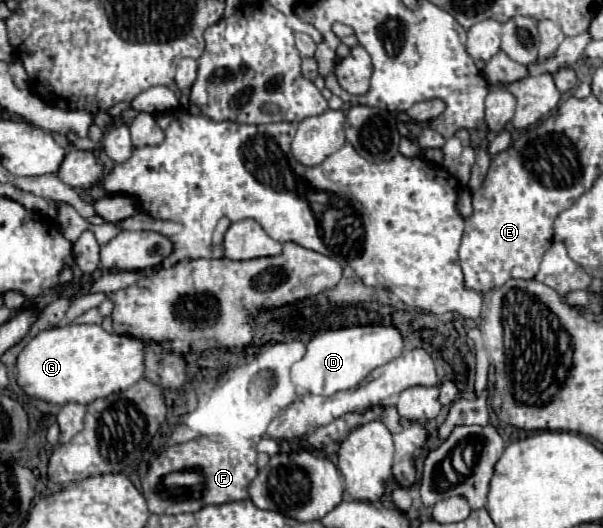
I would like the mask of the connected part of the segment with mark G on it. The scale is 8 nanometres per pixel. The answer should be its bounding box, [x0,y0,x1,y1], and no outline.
[16,324,144,406]

